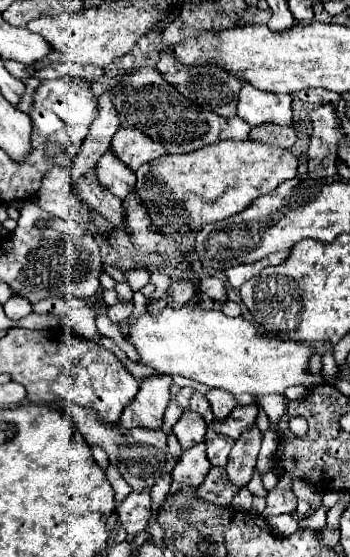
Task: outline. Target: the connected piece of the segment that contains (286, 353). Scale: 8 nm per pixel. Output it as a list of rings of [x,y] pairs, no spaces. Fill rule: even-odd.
[[[184,305],[182,309],[166,307],[158,317],[146,313],[134,323],[128,341],[136,347],[144,365],[158,369],[160,373],[182,375],[208,387],[226,389],[234,395],[282,395],[284,389],[292,385],[314,387],[322,383],[308,367],[310,357],[316,353],[314,347],[260,335],[250,321],[242,317],[230,319],[214,309],[204,311]]]

